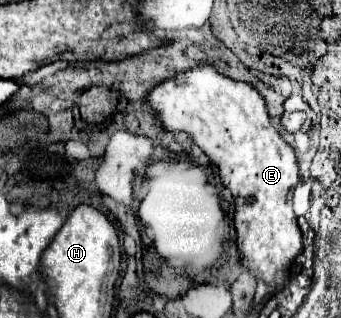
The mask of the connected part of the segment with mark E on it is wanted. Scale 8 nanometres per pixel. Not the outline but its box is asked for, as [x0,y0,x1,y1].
[149,63,303,299]

